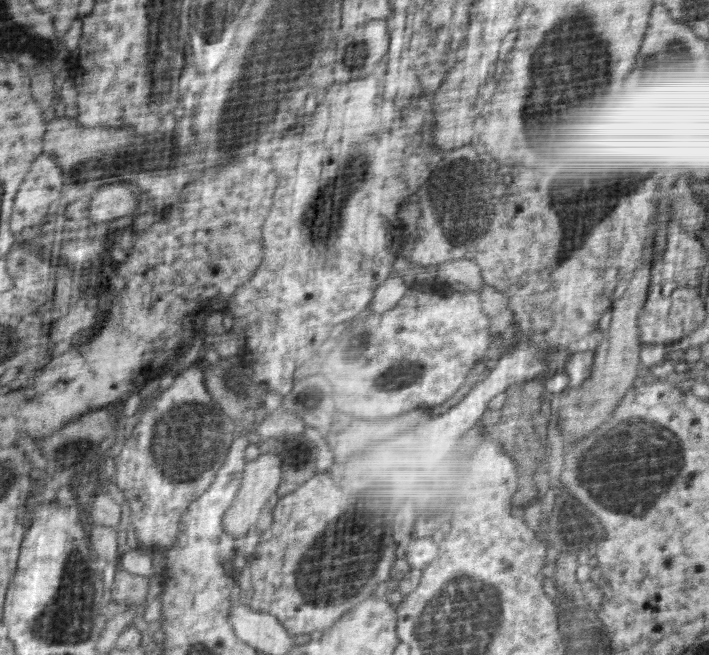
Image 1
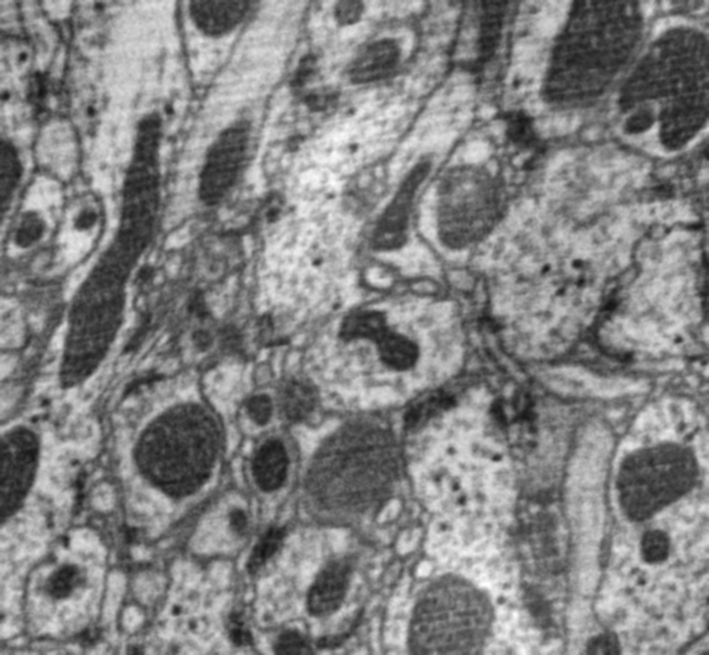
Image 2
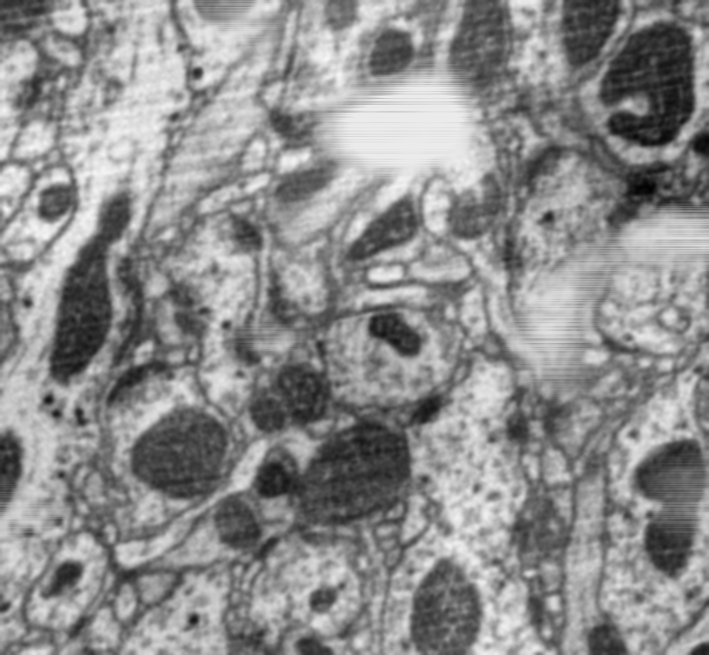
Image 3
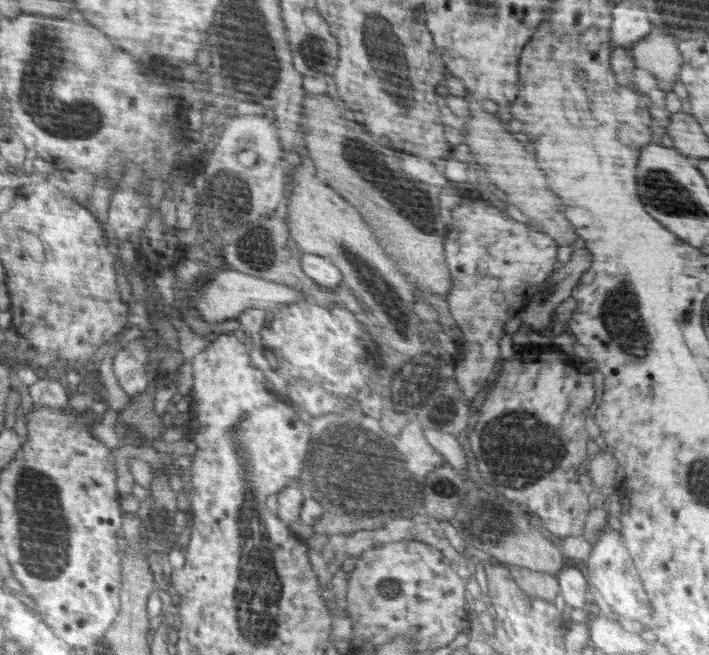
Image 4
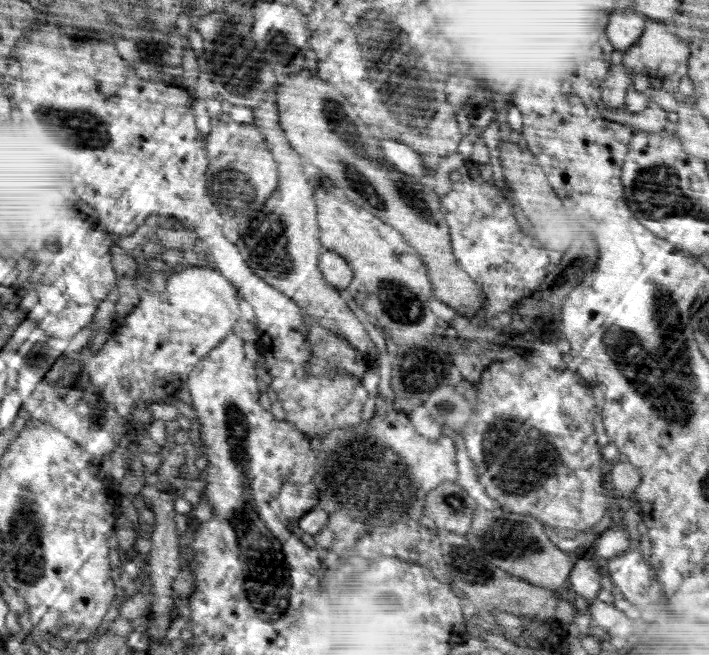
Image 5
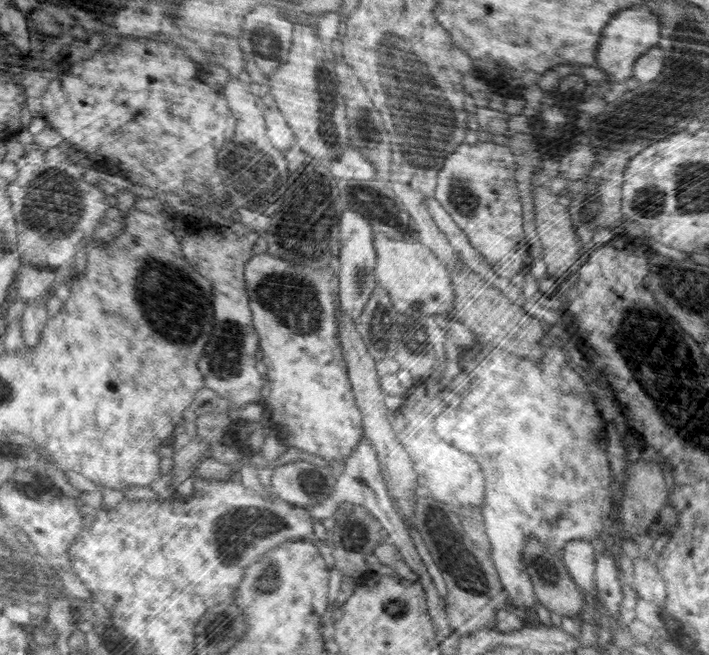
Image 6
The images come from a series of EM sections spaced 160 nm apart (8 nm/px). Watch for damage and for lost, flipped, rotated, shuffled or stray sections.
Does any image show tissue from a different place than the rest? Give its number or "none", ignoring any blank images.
none

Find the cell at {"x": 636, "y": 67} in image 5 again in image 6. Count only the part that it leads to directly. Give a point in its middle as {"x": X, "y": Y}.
{"x": 641, "y": 120}

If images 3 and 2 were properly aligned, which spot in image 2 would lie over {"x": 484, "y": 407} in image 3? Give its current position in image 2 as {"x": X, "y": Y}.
{"x": 476, "y": 408}

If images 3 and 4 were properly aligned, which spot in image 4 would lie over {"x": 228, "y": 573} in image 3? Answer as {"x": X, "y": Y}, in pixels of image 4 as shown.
{"x": 482, "y": 560}

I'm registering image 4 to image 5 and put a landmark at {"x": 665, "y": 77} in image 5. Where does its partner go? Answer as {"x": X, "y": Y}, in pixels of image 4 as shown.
{"x": 663, "y": 77}

